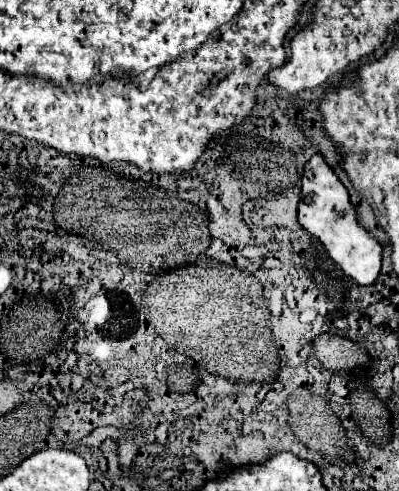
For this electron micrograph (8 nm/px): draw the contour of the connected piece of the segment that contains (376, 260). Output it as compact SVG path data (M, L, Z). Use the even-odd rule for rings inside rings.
M315 153L307 161L303 171L297 221L305 231L313 235L313 239L317 239L325 247L327 257L333 261L335 269L343 273L345 279L351 279L353 283L363 287L371 285L377 279L381 271L381 245L363 227L359 227L347 189L319 153Z

